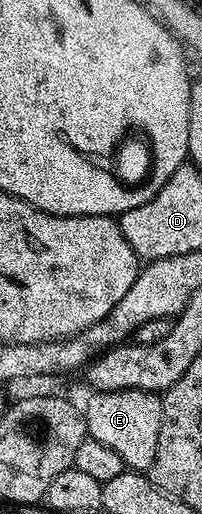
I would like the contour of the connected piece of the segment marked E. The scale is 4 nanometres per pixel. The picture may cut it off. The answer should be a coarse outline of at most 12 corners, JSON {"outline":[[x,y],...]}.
{"outline":[[138,388],[94,391],[88,439],[126,469],[148,473],[163,426],[162,397]]}

